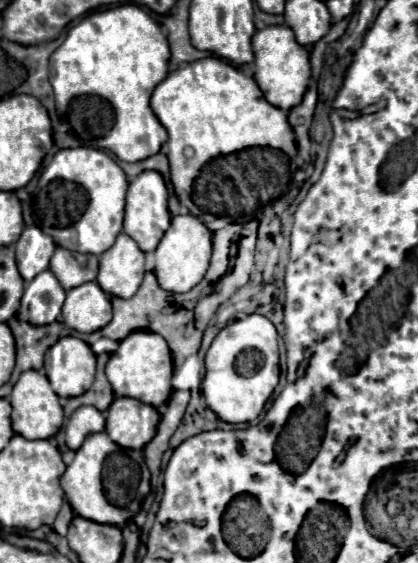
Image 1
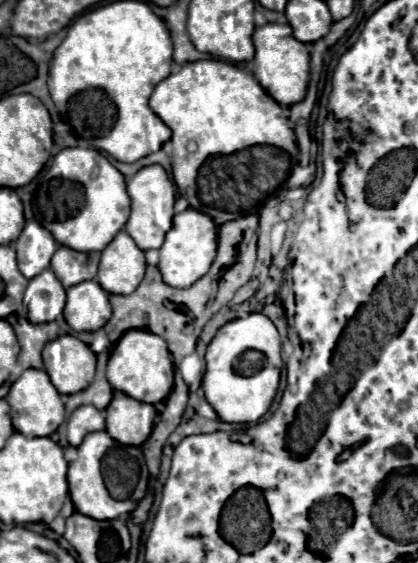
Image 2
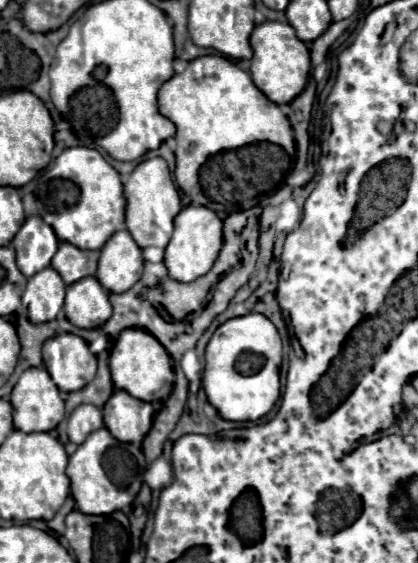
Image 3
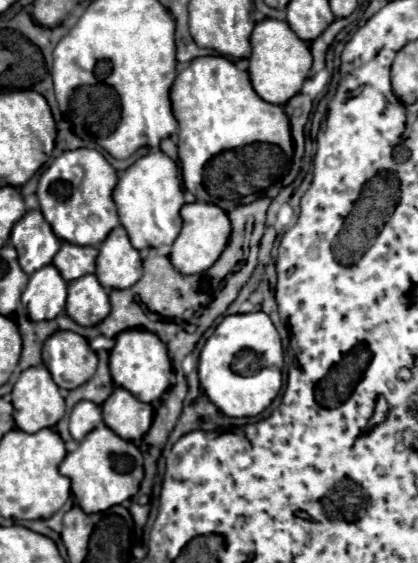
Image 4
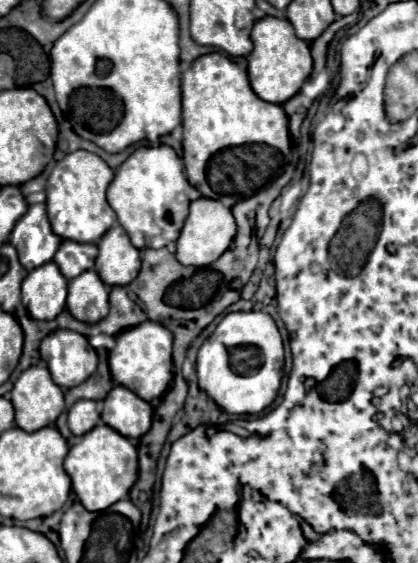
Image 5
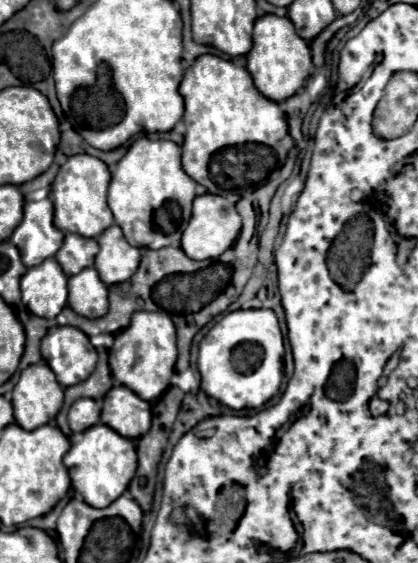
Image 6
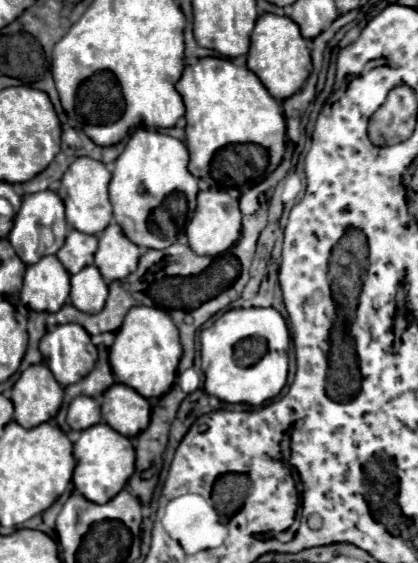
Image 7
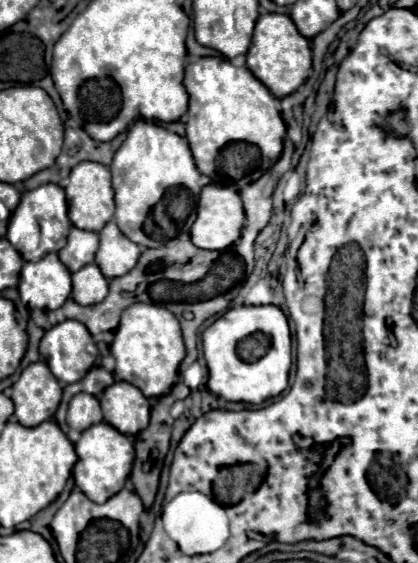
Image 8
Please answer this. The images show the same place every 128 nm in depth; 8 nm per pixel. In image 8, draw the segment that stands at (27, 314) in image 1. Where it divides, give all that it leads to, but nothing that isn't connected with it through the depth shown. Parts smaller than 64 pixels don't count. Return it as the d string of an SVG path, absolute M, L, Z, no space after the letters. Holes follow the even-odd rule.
M46 254L38 262L26 262L18 283L20 300L28 308L56 310L70 292L70 272L56 254Z

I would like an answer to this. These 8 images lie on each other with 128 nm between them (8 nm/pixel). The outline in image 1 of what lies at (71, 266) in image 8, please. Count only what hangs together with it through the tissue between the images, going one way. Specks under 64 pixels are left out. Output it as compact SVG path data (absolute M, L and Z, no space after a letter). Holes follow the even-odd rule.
M56 248L50 260L50 270L60 280L62 288L70 290L96 278L98 258L94 254L78 254L66 248Z

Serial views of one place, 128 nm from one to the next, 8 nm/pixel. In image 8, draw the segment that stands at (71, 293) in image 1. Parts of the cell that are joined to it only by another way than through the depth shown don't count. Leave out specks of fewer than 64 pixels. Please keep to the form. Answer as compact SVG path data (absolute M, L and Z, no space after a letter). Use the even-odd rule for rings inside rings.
M88 264L80 268L80 272L72 274L72 298L80 306L100 304L108 294L108 280L102 276L96 264Z

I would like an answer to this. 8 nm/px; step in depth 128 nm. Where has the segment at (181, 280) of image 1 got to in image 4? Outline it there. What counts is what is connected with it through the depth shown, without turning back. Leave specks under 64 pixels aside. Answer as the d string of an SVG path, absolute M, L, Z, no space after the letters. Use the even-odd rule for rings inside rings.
M208 202L184 204L184 208L180 210L180 218L182 218L182 230L172 244L170 262L184 276L200 274L208 270L226 248L226 242L230 236L230 220L218 206L208 204Z

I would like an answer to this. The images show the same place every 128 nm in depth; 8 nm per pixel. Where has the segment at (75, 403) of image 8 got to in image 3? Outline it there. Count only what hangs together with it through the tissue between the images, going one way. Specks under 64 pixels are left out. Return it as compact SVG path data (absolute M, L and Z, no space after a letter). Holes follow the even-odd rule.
M80 404L68 418L68 438L74 444L82 444L90 432L102 426L102 412L92 404Z

